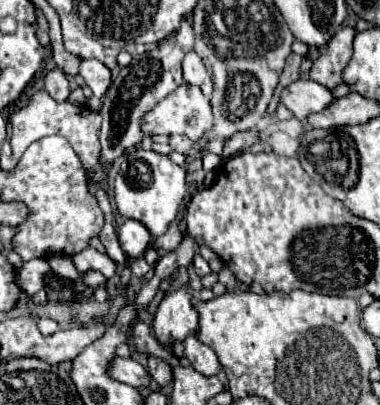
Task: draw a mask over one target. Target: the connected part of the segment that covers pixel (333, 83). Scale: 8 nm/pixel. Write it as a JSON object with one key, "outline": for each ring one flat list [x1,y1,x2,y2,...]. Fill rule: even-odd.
{"outline":[[343,26,337,30,333,40,327,44,327,50,323,50,321,56,313,62,311,72,309,72,311,80,319,82,321,86,325,86,329,90,337,88,343,82,341,74,353,56,355,34,357,34,357,30,351,26]]}

